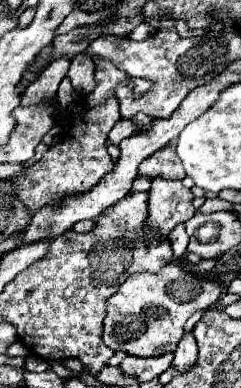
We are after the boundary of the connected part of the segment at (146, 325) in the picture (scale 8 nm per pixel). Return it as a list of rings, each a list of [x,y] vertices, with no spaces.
[[[165,265],[159,273],[131,275],[115,295],[107,299],[107,317],[103,321],[103,341],[113,351],[125,351],[135,357],[153,357],[175,351],[185,321],[197,311],[211,307],[223,287],[207,281],[179,265]]]

